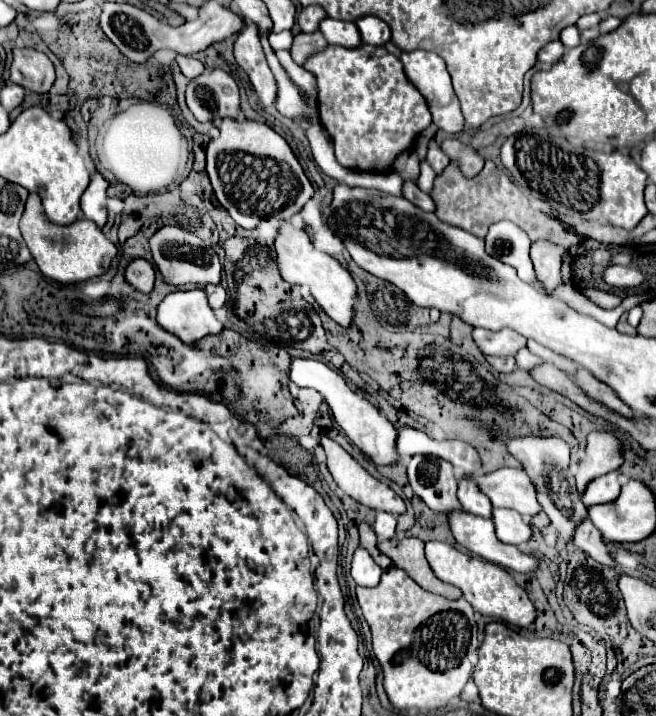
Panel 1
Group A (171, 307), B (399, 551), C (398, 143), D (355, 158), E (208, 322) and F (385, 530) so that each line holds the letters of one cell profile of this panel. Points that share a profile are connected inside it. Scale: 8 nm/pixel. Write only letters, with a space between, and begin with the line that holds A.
A E
B
C D
F

